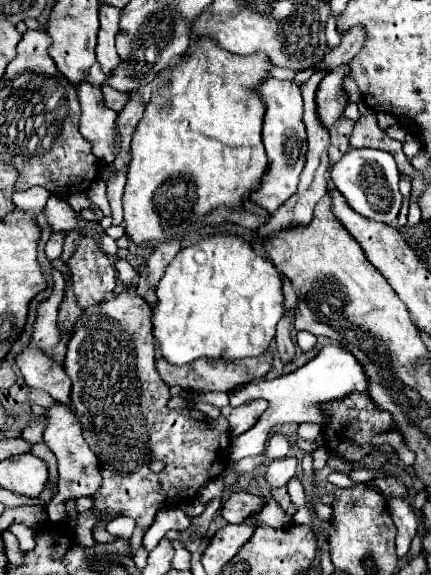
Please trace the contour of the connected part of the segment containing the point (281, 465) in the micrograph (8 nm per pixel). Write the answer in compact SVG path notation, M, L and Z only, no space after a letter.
M285 457L279 461L271 461L265 471L265 479L271 487L285 487L289 479L295 475L297 457Z

